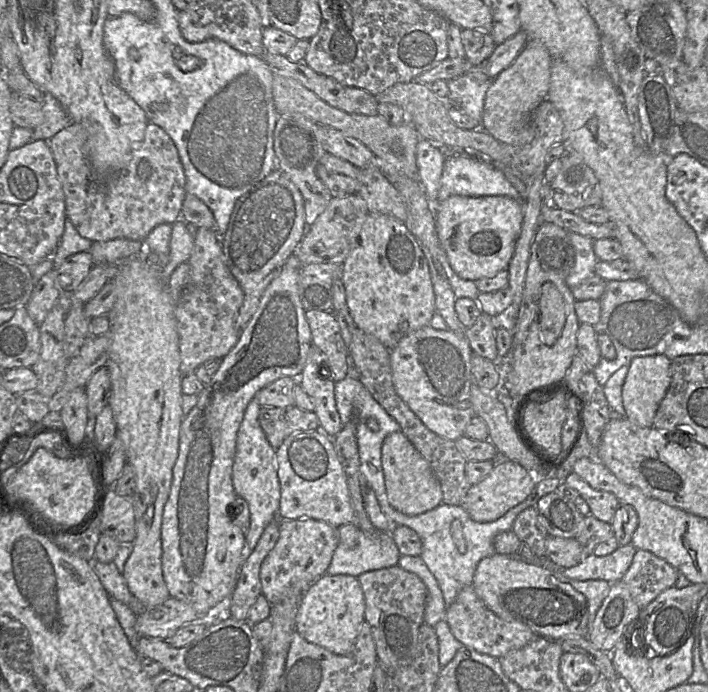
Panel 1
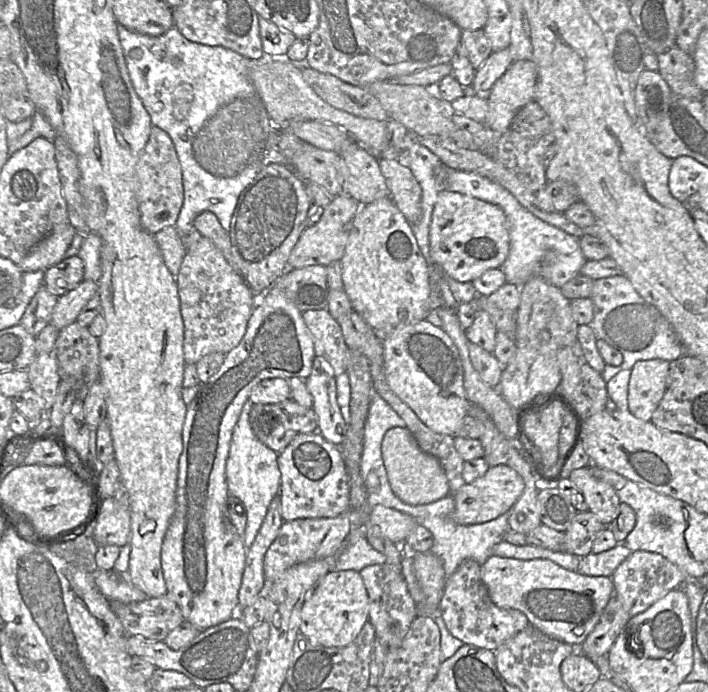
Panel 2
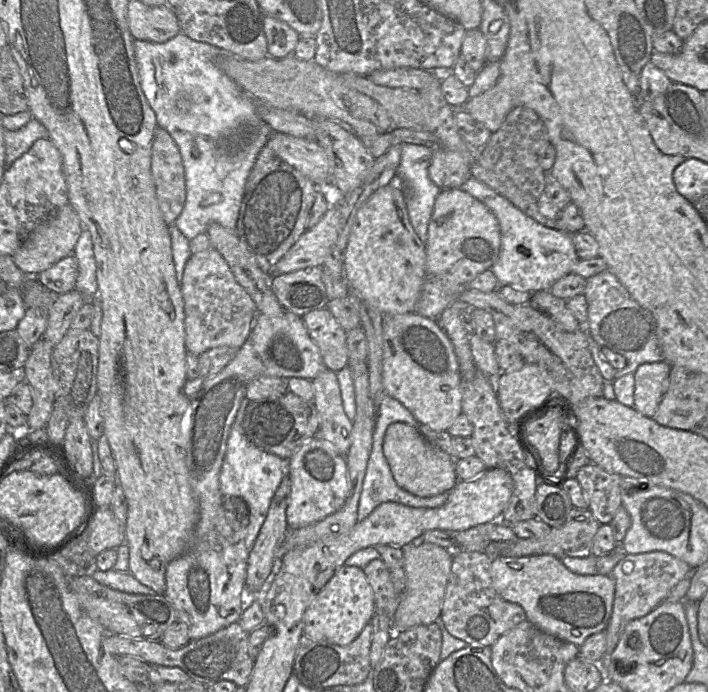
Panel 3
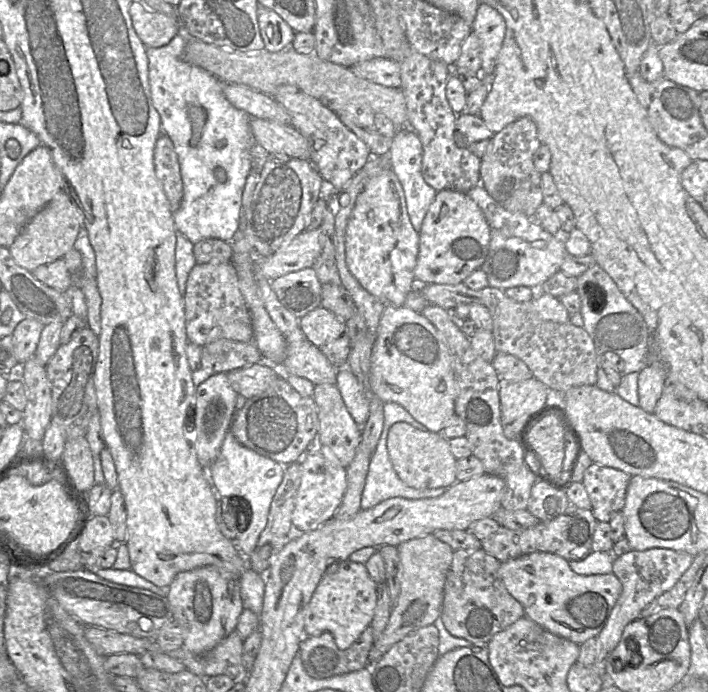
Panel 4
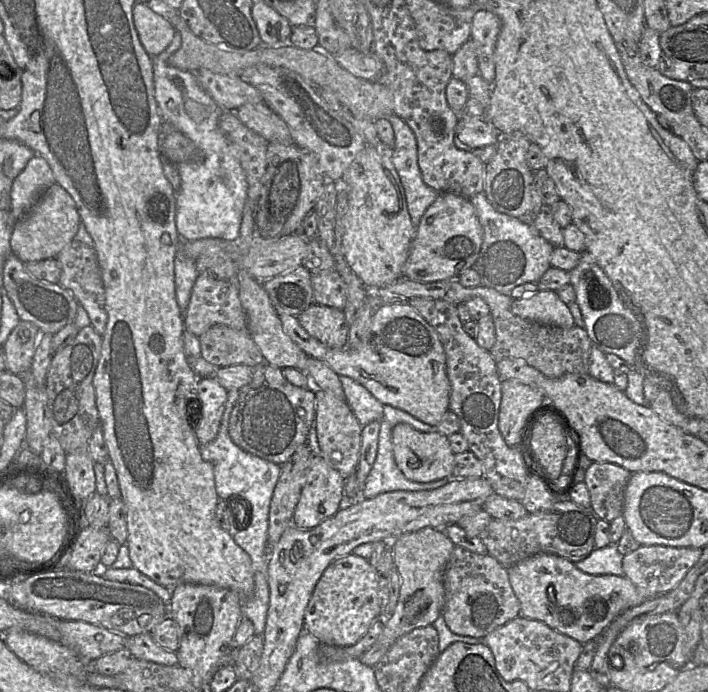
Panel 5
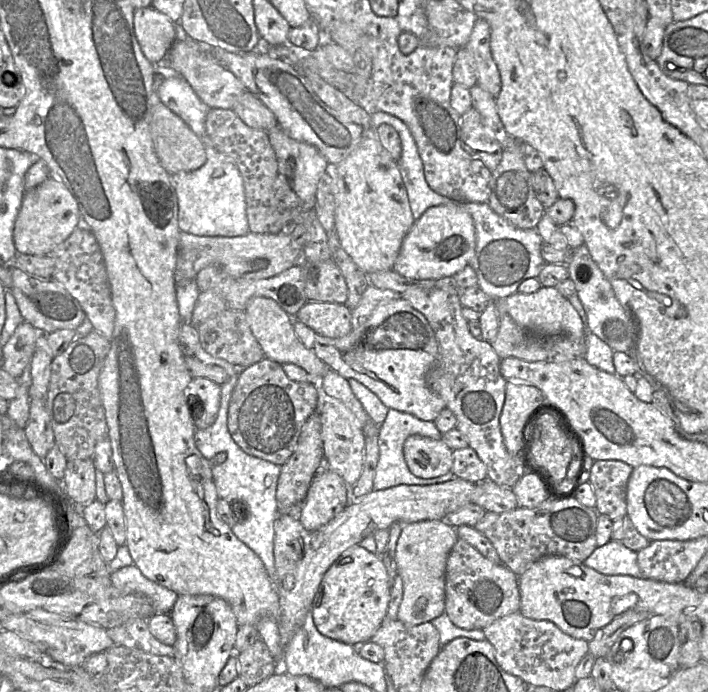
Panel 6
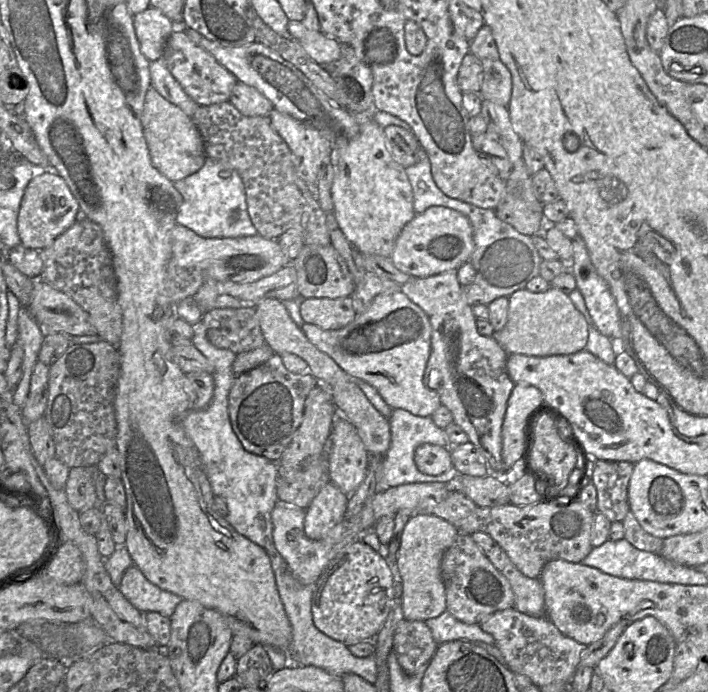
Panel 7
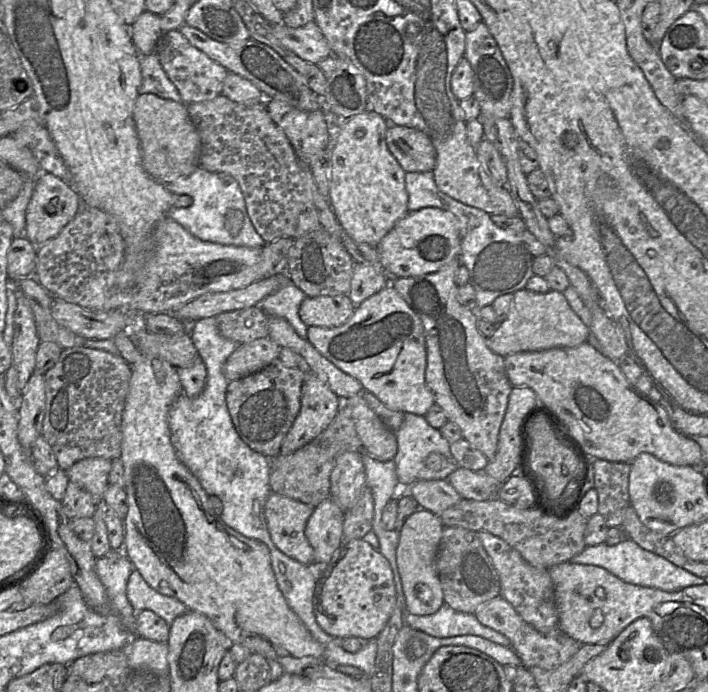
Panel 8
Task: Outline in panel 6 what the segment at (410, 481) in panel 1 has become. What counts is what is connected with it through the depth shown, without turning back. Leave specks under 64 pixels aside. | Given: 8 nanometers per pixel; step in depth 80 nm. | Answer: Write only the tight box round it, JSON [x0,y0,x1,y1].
[403,435,452,478]

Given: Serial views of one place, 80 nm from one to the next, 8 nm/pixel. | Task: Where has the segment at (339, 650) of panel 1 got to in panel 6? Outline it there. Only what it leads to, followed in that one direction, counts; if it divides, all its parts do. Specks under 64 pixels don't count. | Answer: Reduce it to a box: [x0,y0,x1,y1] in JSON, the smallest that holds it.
[310,544,391,648]

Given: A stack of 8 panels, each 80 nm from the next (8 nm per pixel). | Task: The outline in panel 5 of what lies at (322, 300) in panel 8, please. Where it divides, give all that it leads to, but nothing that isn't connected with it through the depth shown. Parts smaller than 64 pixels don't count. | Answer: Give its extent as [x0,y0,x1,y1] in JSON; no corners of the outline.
[296,303,350,349]

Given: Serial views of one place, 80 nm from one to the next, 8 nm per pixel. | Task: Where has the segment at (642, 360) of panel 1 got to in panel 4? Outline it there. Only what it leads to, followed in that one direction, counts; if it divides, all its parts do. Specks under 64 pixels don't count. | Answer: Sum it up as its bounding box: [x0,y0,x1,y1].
[638,365,666,413]

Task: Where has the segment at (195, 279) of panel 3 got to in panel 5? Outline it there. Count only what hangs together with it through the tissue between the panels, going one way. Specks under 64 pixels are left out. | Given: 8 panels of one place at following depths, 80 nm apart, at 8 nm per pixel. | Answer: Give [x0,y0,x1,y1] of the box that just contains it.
[184,272,248,337]

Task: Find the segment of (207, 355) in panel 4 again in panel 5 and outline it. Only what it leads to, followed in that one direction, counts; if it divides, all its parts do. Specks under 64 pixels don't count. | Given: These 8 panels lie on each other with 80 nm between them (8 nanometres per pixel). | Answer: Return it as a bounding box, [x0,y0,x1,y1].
[199,325,265,368]

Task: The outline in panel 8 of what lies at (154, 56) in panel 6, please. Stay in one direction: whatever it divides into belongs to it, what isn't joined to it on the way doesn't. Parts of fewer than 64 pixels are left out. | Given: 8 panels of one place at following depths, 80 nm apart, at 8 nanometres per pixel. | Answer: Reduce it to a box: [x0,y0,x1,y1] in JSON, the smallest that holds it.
[131,11,163,56]

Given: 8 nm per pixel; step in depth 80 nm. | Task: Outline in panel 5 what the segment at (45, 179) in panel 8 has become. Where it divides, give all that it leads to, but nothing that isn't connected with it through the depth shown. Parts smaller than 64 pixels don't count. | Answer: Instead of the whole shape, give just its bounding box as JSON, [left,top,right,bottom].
[10,182,81,263]

